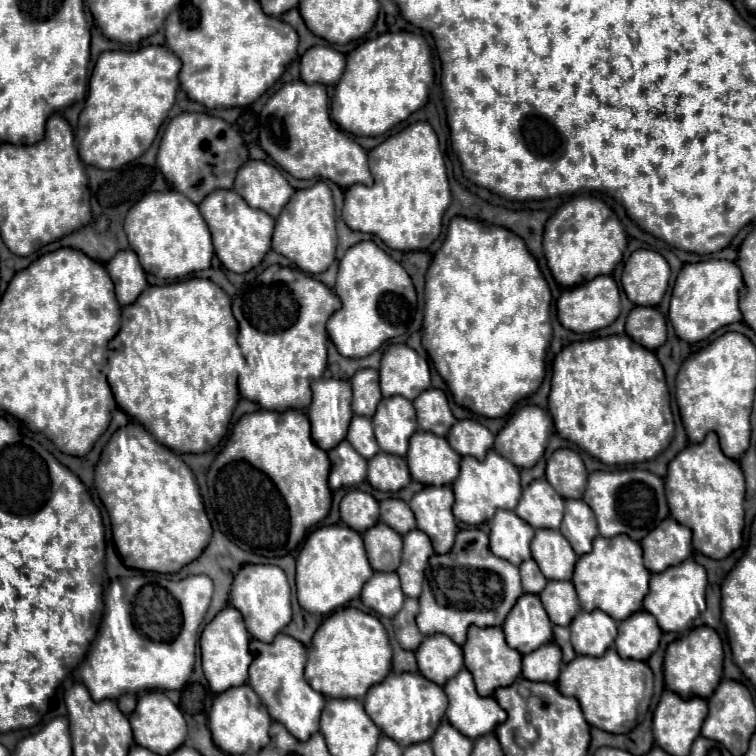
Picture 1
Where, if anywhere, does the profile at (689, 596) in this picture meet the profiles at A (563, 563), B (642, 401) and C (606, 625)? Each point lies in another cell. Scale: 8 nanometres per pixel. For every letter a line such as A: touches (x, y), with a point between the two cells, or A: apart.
A: apart
B: apart
C: apart

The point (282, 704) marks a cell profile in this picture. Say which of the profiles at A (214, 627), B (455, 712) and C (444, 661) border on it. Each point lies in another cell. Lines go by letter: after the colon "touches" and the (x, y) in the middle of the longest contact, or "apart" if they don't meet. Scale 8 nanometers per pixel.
A: touches (251, 660)
B: apart
C: apart

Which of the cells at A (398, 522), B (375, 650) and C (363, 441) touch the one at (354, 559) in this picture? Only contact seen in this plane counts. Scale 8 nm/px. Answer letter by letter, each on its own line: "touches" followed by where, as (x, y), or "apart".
A: apart
B: touches (335, 610)
C: apart

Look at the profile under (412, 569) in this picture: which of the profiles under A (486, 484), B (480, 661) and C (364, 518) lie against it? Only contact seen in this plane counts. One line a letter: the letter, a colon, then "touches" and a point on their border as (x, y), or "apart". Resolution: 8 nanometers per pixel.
A: apart
B: apart
C: apart

